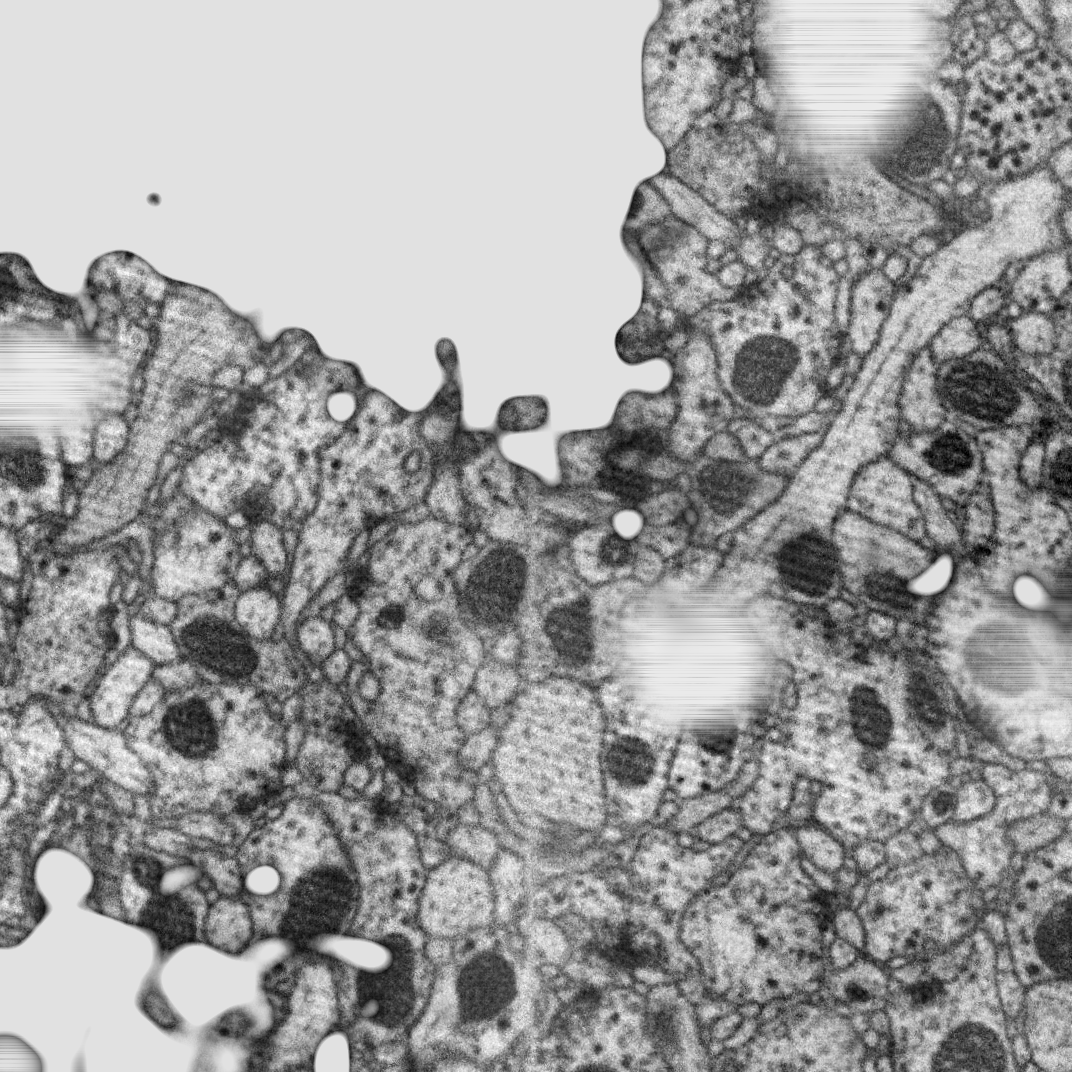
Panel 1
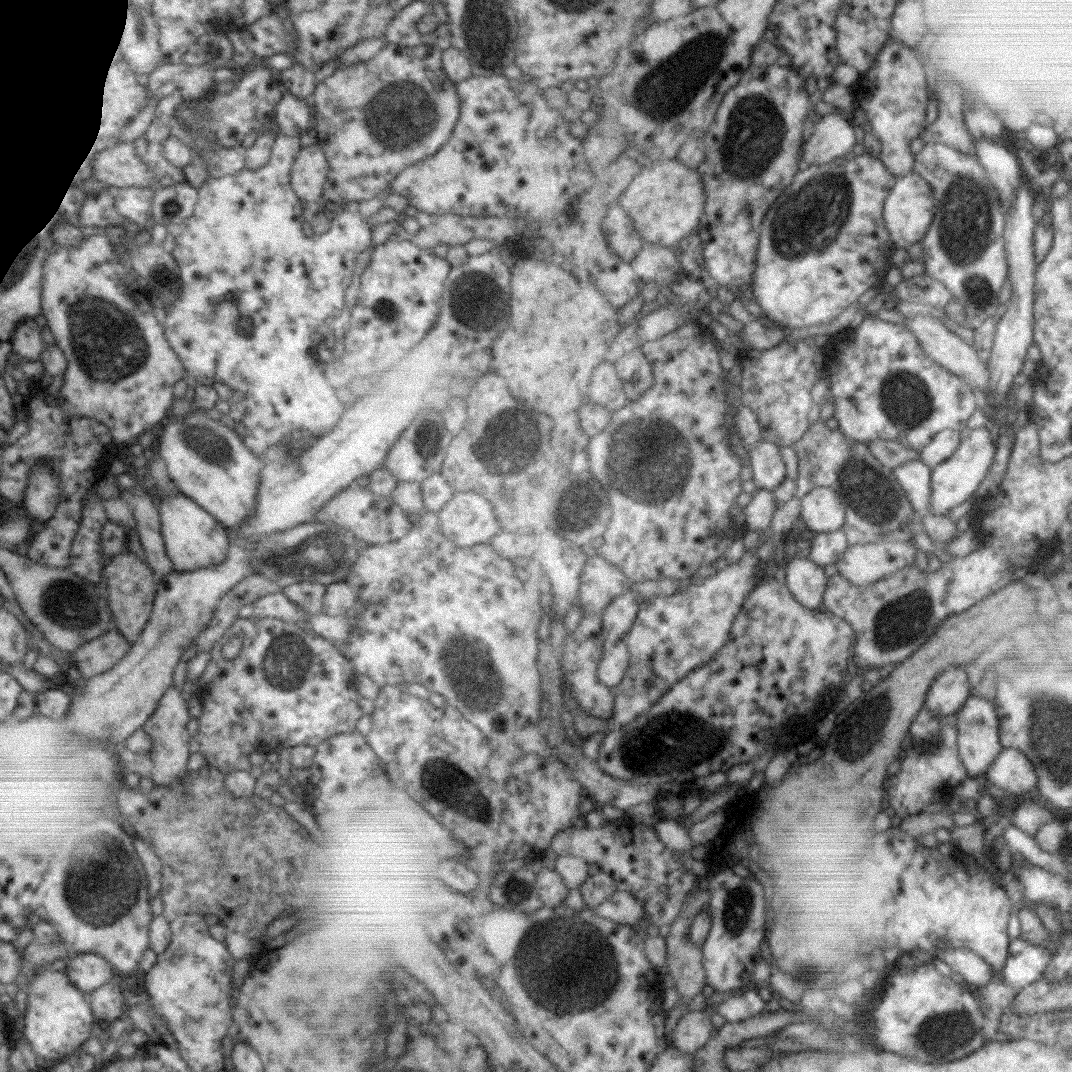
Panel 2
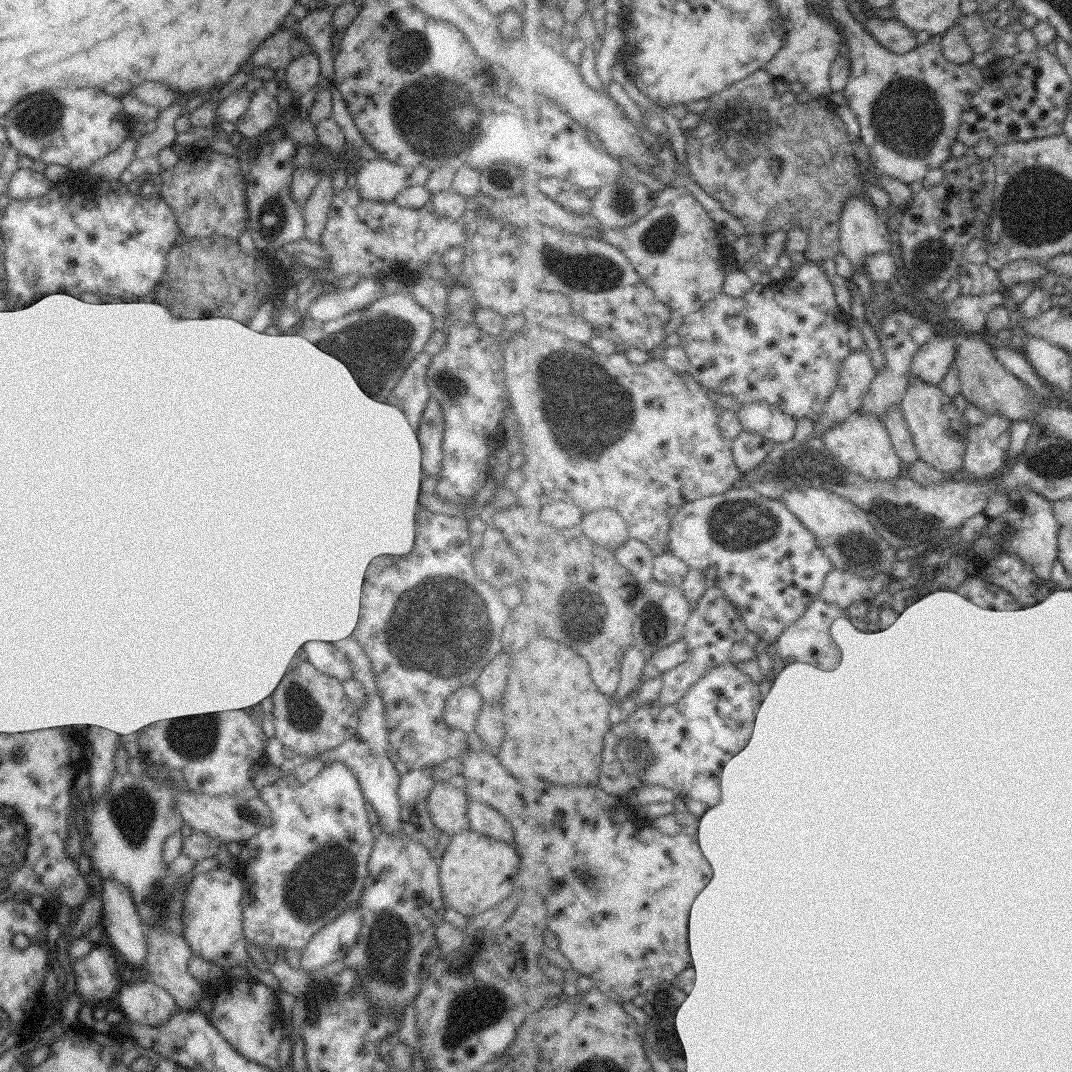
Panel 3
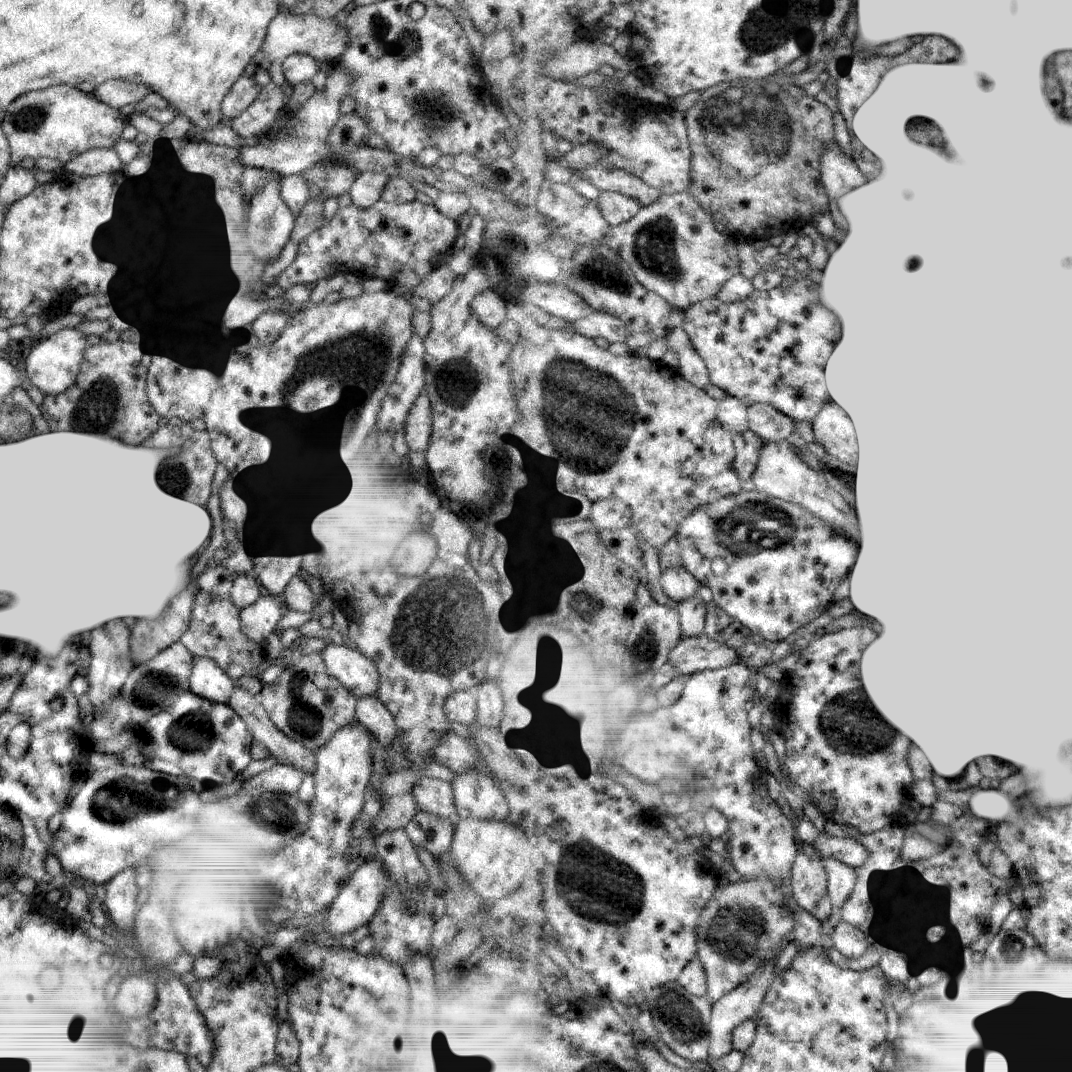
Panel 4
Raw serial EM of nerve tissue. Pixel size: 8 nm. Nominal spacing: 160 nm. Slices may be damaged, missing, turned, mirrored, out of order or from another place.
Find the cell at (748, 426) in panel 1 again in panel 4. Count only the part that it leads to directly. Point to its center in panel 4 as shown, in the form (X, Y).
(748, 444)

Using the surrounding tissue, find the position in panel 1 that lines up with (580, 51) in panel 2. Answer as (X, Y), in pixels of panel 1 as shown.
(572, 1022)

